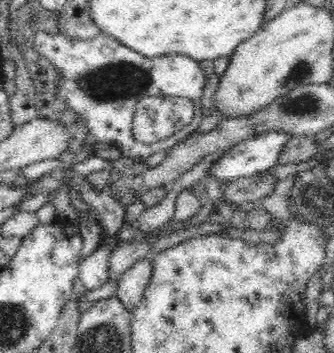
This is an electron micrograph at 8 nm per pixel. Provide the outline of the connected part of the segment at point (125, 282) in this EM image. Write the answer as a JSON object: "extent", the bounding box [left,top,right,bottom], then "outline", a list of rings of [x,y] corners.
{"extent":[117,259,152,311],"outline":[[[152,259],[136,260],[118,279],[117,296],[126,308],[134,311],[140,303],[152,275]]]}

